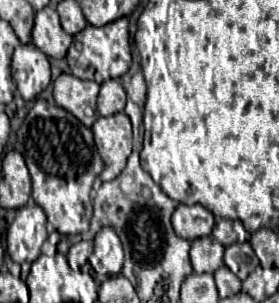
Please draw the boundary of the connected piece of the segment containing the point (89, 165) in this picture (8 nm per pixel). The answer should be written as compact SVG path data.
M36 100L24 124L16 132L16 150L22 152L32 176L32 198L48 216L48 222L62 234L82 234L92 218L90 190L104 164L94 146L92 130L58 104Z

